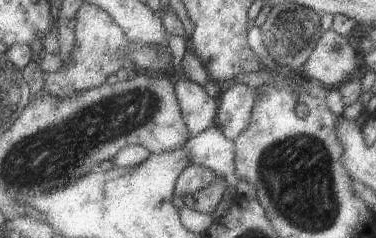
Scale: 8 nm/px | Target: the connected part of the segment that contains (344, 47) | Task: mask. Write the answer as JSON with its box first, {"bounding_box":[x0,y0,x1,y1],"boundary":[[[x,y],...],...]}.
{"bounding_box":[300,28,358,88],"boundary":[[[331,28],[323,32],[300,72],[326,88],[342,86],[358,74],[357,53],[346,34],[340,35]]]}

